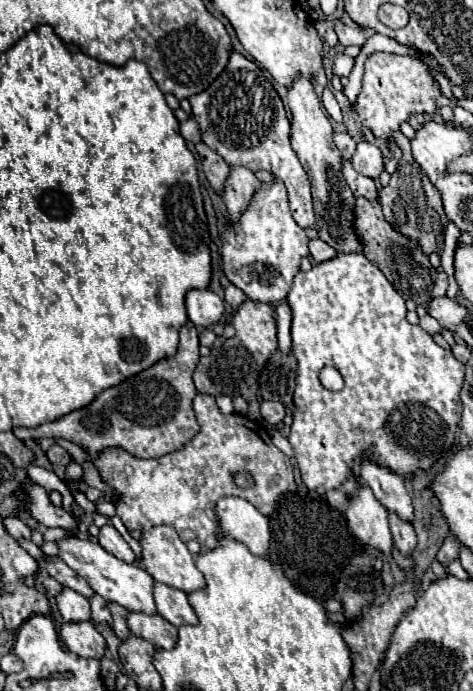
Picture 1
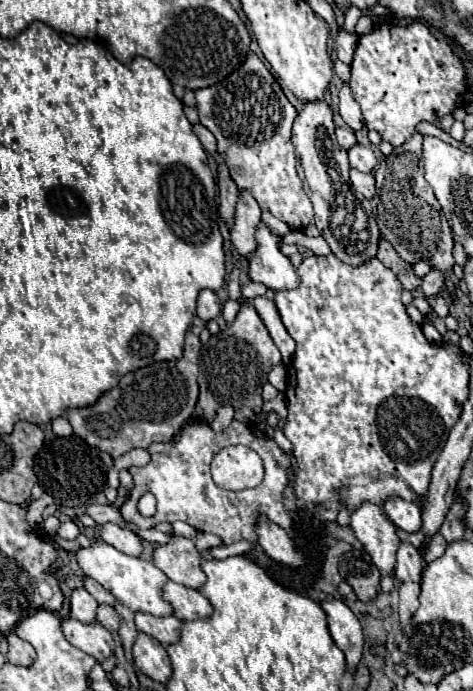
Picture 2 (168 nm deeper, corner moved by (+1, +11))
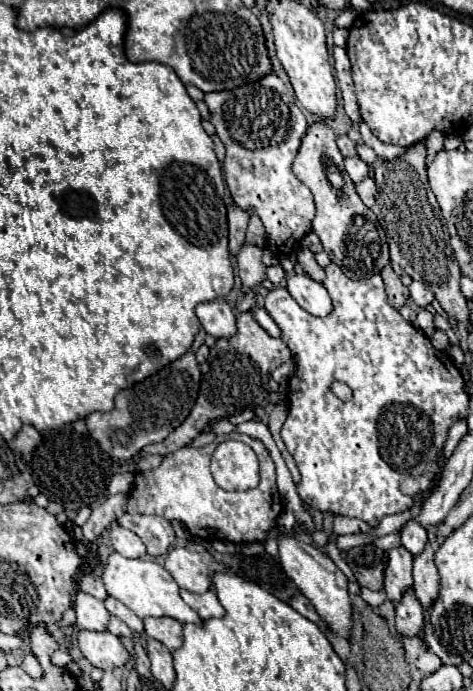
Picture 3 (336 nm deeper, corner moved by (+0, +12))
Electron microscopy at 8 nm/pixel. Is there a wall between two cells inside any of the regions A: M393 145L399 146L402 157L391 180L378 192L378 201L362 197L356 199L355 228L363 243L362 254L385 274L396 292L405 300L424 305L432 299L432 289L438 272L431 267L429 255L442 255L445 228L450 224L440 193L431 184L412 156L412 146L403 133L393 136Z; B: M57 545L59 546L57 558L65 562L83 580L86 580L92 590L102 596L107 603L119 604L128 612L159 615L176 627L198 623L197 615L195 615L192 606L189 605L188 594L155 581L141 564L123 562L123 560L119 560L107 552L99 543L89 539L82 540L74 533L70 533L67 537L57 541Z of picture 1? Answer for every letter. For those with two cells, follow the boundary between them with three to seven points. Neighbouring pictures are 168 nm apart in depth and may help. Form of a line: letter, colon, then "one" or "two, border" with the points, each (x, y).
A: two, border (378, 201), (382, 209), (383, 218), (400, 234), (411, 238), (428, 255)
B: two, border (156, 581), (153, 585), (153, 600), (157, 614)

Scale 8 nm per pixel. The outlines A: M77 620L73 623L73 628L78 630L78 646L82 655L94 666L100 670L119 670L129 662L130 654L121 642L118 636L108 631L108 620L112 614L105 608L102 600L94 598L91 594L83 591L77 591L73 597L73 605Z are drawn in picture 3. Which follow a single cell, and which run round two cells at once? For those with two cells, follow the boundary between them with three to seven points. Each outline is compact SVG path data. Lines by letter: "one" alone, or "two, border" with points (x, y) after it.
A: two, border (78, 631), (80, 629), (107, 631)

